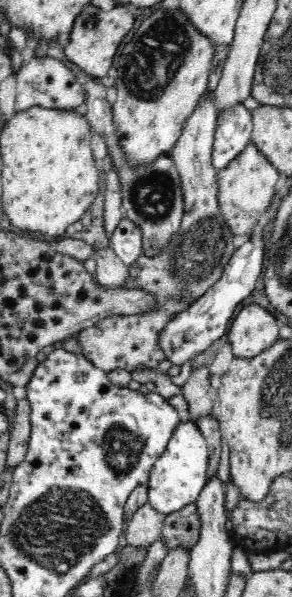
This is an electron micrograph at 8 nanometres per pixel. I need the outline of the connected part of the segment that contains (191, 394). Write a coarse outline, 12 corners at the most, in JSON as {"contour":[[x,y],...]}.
{"contour":[[204,366],[180,386],[193,424],[209,416],[218,391]]}

